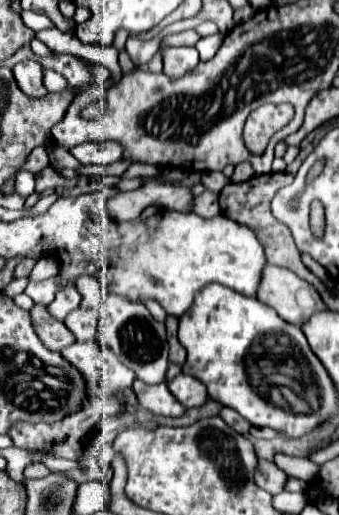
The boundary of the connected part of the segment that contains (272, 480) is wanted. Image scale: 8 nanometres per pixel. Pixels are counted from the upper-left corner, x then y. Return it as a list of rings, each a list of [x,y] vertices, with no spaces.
[[[258,459],[258,473],[256,473],[258,487],[276,495],[276,493],[284,491],[284,483],[286,483],[286,473],[282,469],[278,469],[276,463],[266,461],[266,459]]]

